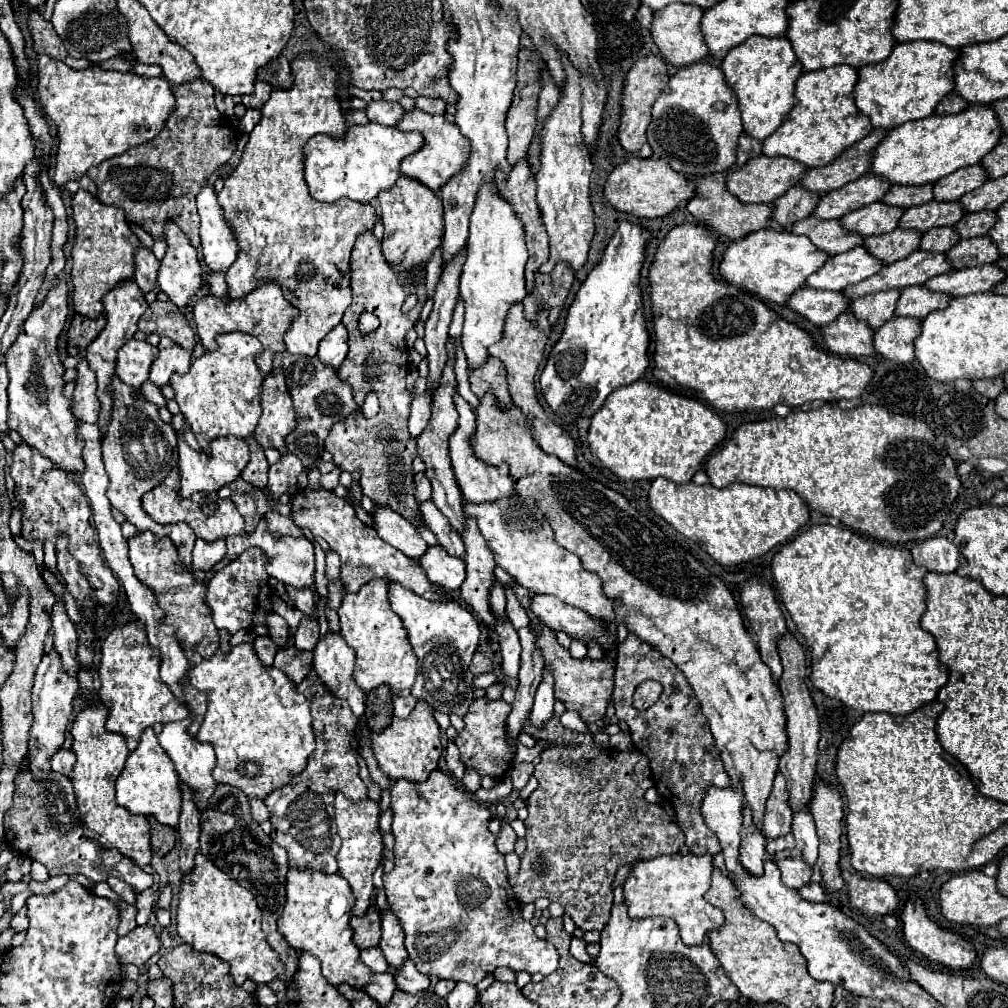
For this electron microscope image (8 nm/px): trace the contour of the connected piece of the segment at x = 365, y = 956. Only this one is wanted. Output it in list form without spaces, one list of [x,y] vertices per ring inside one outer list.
[[[372,947],[372,949],[364,949],[360,953],[362,961],[376,973],[386,973],[388,971],[388,963],[386,963],[386,957],[384,953],[378,949],[378,947]]]

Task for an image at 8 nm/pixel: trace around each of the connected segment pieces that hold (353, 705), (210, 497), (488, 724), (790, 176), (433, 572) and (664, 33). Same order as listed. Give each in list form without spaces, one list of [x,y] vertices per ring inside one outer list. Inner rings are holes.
[[[328,633],[318,641],[314,649],[314,671],[324,681],[326,689],[338,697],[348,701],[352,713],[356,717],[364,715],[364,691],[352,679],[356,653],[352,647],[344,643],[338,633]]]
[[[178,466],[168,474],[156,489],[148,491],[142,497],[144,511],[158,523],[162,525],[172,525],[172,523],[188,523],[196,531],[198,537],[204,541],[216,541],[216,539],[226,539],[230,535],[240,535],[244,531],[244,517],[238,513],[236,505],[230,499],[220,499],[216,493],[198,493],[190,499],[180,497],[180,475]]]
[[[484,697],[472,703],[468,715],[464,717],[466,727],[456,737],[456,745],[460,749],[462,763],[466,767],[472,767],[480,775],[490,775],[490,777],[502,777],[510,769],[512,759],[516,755],[516,747],[508,745],[504,735],[504,723],[508,719],[508,713],[510,713],[510,705],[504,703],[502,699],[490,701]]]
[[[754,157],[750,159],[742,169],[732,171],[726,179],[728,183],[728,191],[732,195],[736,195],[742,203],[774,203],[780,195],[784,195],[790,187],[798,185],[800,179],[804,177],[808,167],[804,167],[802,163],[788,159],[788,157]]]
[[[428,547],[428,553],[418,563],[422,565],[432,583],[438,583],[450,591],[460,589],[466,577],[464,561],[448,555],[444,547]]]
[[[684,3],[666,5],[664,9],[654,13],[652,37],[654,37],[658,49],[662,51],[664,59],[668,63],[684,67],[684,65],[690,65],[690,63],[696,63],[696,61],[704,59],[710,53],[710,49],[704,45],[704,35],[700,31],[702,15],[704,15],[704,9],[700,9],[696,5],[684,5]]]

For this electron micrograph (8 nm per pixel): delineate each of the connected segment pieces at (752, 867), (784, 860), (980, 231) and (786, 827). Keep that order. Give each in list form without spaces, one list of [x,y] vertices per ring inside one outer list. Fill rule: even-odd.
[[[748,807],[742,809],[742,845],[740,845],[740,865],[752,875],[760,877],[764,873],[764,857],[766,857],[766,837],[756,829],[752,821],[752,811]]]
[[[798,849],[784,850],[775,854],[774,861],[781,872],[781,880],[787,887],[802,889],[812,881],[812,867],[802,861]]]
[[[996,211],[968,213],[968,217],[964,217],[964,221],[956,223],[956,231],[964,239],[980,237],[980,235],[986,235],[994,227],[994,223],[996,223]]]
[[[776,775],[774,781],[774,789],[768,797],[768,805],[766,805],[766,817],[764,817],[764,835],[768,839],[776,839],[776,837],[784,837],[790,833],[790,825],[792,825],[792,809],[788,805],[788,789],[786,789],[786,781],[784,775]]]

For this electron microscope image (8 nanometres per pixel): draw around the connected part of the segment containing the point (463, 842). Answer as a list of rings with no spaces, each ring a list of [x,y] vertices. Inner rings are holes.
[[[440,769],[432,771],[424,783],[398,779],[390,793],[394,809],[392,831],[396,837],[396,859],[394,869],[384,873],[384,889],[392,911],[400,919],[406,935],[406,949],[416,969],[430,977],[464,981],[470,985],[480,983],[488,973],[494,973],[494,969],[502,965],[512,971],[542,975],[554,973],[558,969],[560,955],[552,943],[540,941],[534,927],[520,915],[520,904],[508,885],[504,855],[496,849],[496,837],[488,829],[492,819],[490,809],[480,805],[472,795],[460,791]]]

